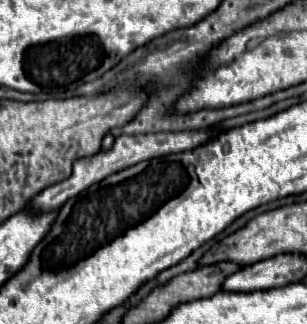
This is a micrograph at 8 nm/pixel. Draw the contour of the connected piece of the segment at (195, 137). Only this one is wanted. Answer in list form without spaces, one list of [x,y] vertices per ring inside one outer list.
[[[204,129],[200,131],[182,131],[182,133],[150,133],[150,135],[120,135],[116,137],[112,149],[104,149],[100,153],[96,153],[94,157],[86,157],[86,159],[78,159],[74,163],[74,171],[68,179],[52,185],[52,187],[46,187],[46,191],[42,191],[42,195],[36,195],[34,199],[30,199],[30,203],[26,205],[26,211],[32,211],[32,213],[48,213],[48,211],[58,211],[62,207],[62,203],[66,203],[66,199],[78,195],[80,191],[84,191],[86,187],[94,185],[94,183],[100,183],[102,179],[106,179],[108,175],[120,171],[120,169],[126,169],[126,167],[132,167],[136,165],[138,161],[146,161],[146,159],[152,159],[152,157],[162,157],[162,155],[170,155],[170,153],[178,153],[178,151],[188,151],[188,149],[194,149],[198,145],[202,145],[206,139],[214,137],[218,131],[212,131],[212,133],[206,133]]]

